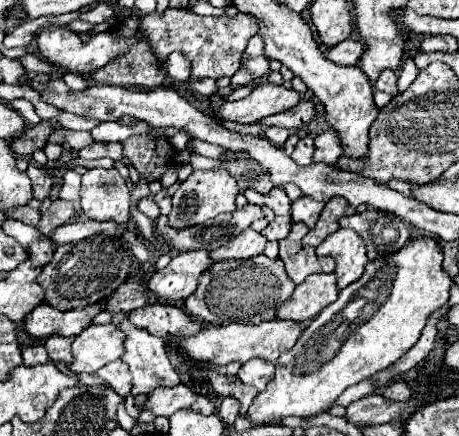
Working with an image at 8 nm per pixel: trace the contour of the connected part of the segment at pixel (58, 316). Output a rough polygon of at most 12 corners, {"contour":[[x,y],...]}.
{"contour":[[43,302],[25,318],[33,338],[77,336],[105,308],[61,312]]}

